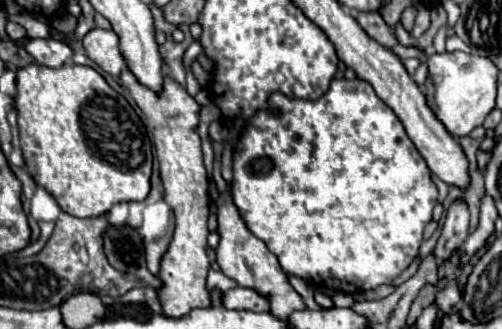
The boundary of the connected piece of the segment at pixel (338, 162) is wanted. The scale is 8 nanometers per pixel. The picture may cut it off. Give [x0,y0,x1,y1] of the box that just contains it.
[232,80,438,292]

